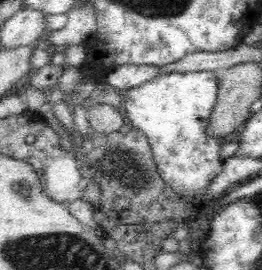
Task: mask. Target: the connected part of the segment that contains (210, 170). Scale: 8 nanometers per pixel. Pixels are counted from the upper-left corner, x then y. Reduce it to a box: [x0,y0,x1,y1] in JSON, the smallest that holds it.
[122,70,224,202]

